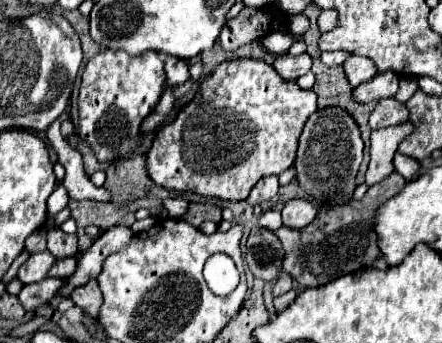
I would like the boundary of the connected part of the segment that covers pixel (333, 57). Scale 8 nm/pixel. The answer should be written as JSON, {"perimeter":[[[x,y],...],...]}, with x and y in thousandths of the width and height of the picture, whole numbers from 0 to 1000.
{"perimeter":[[[731,152],[731,181],[740,187],[740,192],[771,192],[790,163],[799,163],[794,152]]]}

